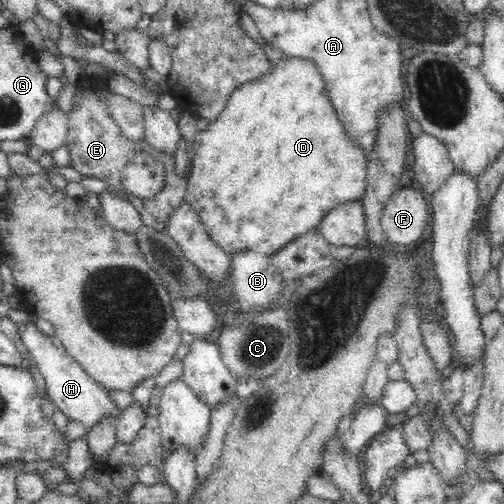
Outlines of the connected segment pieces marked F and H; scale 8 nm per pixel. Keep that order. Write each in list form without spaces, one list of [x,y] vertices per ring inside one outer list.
[[[412,185],[397,188],[383,208],[381,218],[381,227],[386,235],[388,244],[390,246],[408,247],[416,242],[422,236],[424,226],[428,222],[428,215],[428,206],[420,193],[420,189],[414,189]]]
[[[32,321],[17,324],[17,327],[20,339],[34,358],[35,367],[42,374],[49,398],[57,410],[62,411],[69,420],[81,422],[88,431],[102,416],[118,416],[119,409],[108,397],[107,391],[86,374],[55,338],[44,336]]]

